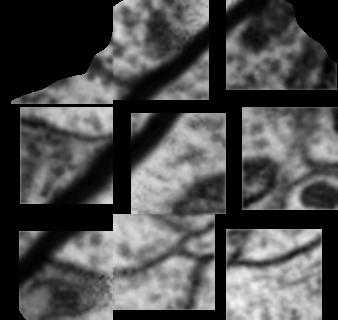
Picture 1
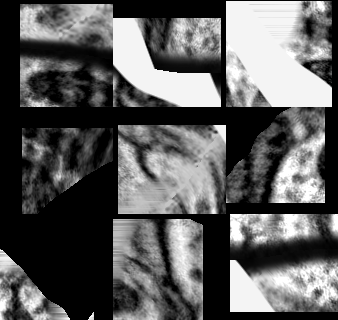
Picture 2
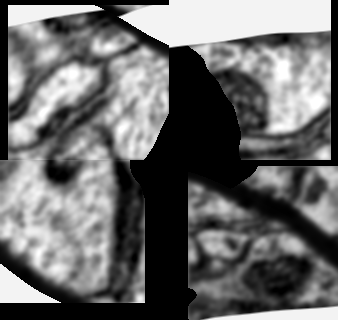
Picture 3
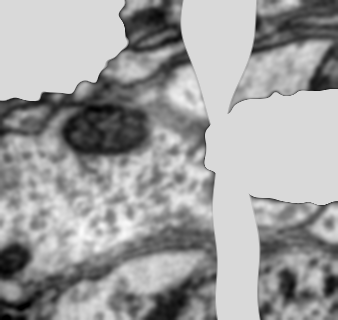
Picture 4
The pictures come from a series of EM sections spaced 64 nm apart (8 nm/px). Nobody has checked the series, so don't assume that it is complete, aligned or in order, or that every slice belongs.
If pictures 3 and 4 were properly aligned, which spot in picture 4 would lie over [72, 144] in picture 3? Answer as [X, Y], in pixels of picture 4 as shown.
[141, 14]

